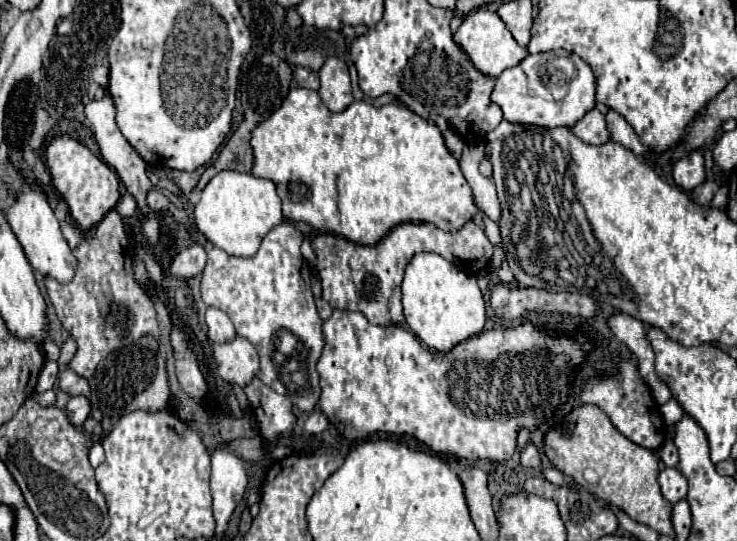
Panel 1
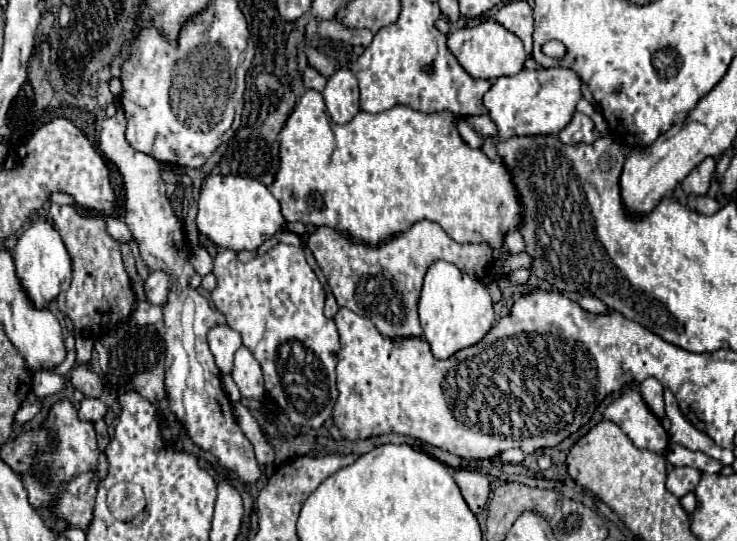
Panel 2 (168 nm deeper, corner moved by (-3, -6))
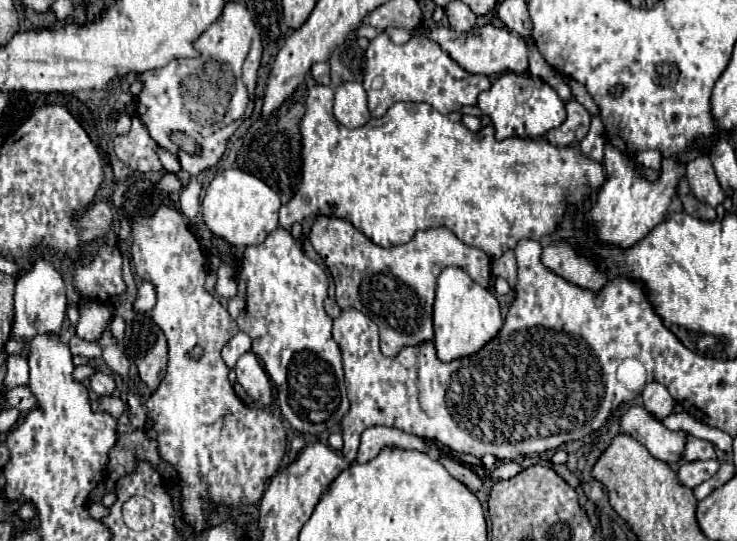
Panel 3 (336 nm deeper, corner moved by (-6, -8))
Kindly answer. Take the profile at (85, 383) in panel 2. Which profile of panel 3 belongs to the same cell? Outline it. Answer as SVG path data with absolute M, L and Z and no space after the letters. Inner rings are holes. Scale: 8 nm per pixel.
M95 372L89 378L89 386L95 394L107 396L107 394L113 394L113 390L115 390L115 378L109 374L103 374L103 372Z

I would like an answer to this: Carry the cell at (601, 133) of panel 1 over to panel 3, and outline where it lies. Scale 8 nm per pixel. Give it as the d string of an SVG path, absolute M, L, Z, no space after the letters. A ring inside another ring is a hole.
M567 102L567 120L561 124L563 132L575 130L577 140L583 140L589 132L589 124L591 124L591 114L577 102Z

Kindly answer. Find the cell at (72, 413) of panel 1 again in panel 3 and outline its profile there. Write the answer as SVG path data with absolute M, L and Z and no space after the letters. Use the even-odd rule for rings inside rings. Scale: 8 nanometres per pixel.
M97 396L95 402L97 402L95 412L107 412L113 418L119 418L123 414L123 410L125 410L125 404L115 396Z

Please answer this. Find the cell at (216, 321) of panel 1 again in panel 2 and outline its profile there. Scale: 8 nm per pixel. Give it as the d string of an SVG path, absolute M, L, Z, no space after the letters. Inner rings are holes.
M214 326L208 332L208 342L210 342L210 350L216 358L216 366L220 368L220 372L230 374L234 354L242 346L240 334L232 330L230 326Z

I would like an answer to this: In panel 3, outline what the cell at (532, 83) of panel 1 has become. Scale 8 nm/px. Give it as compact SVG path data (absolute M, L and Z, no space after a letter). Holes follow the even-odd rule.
M507 72L501 74L493 86L479 94L477 106L487 114L493 122L495 136L499 140L505 138L537 138L547 134L553 128L559 128L567 118L565 102L559 94L543 80L533 80L529 74Z

